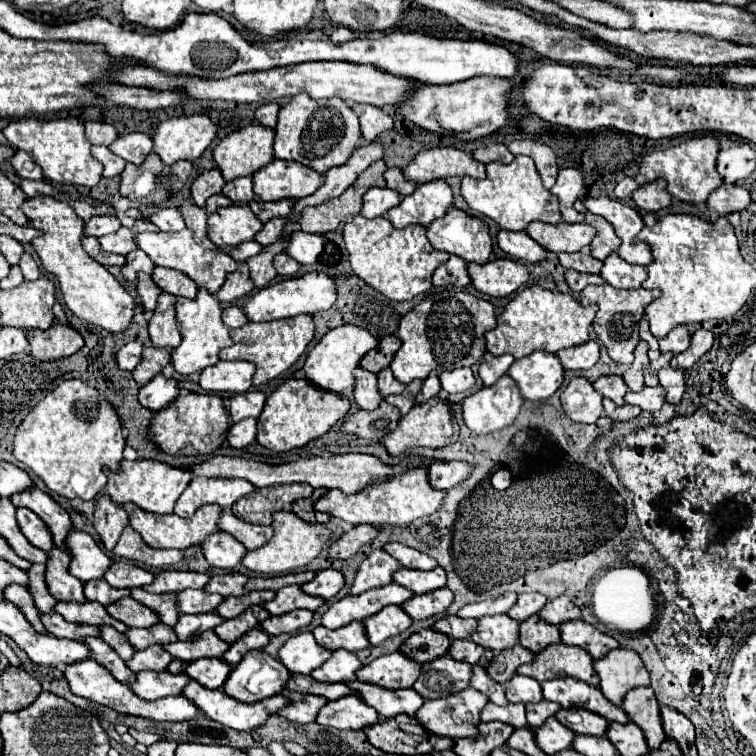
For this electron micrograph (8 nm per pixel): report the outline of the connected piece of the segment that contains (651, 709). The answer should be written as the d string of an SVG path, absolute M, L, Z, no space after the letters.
M650 686L632 688L622 702L622 710L630 716L634 724L638 724L644 732L650 750L656 750L658 744L666 738L662 722L660 722L660 706Z

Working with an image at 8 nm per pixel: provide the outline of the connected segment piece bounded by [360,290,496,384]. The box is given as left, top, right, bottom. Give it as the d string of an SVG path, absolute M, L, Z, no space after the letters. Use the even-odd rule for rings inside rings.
M460 290L432 292L420 304L416 304L406 316L402 316L396 334L400 340L396 336L380 338L378 348L370 350L362 358L360 366L374 374L390 366L396 380L400 380L402 384L410 384L416 378L424 380L432 370L442 372L442 370L472 366L486 352L484 332L492 330L494 326L496 326L496 314L494 314L494 306L488 300L476 298Z

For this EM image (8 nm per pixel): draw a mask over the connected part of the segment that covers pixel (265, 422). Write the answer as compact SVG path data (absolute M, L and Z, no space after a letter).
M294 378L286 380L268 396L262 416L258 418L256 440L260 442L260 446L272 452L290 452L294 448L302 448L310 440L316 440L322 434L326 434L338 420L346 416L348 408L350 402L342 394L316 388L308 380L294 380Z

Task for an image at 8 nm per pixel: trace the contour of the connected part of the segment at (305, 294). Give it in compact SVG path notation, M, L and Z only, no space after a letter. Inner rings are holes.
M304 274L300 278L288 278L274 282L256 294L250 296L250 300L244 306L244 314L250 322L268 322L268 320L280 320L280 318L292 318L298 314L314 314L320 310L330 310L330 306L336 302L336 284L326 274Z

